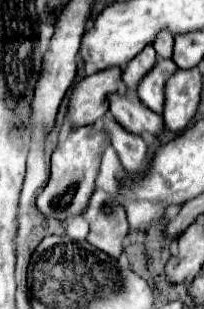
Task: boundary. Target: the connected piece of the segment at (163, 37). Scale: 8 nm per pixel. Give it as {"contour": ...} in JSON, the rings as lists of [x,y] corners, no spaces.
{"contour":[[[161,31],[157,35],[157,39],[153,41],[153,47],[155,47],[159,57],[171,59],[171,55],[173,55],[173,35],[169,31]]]}

